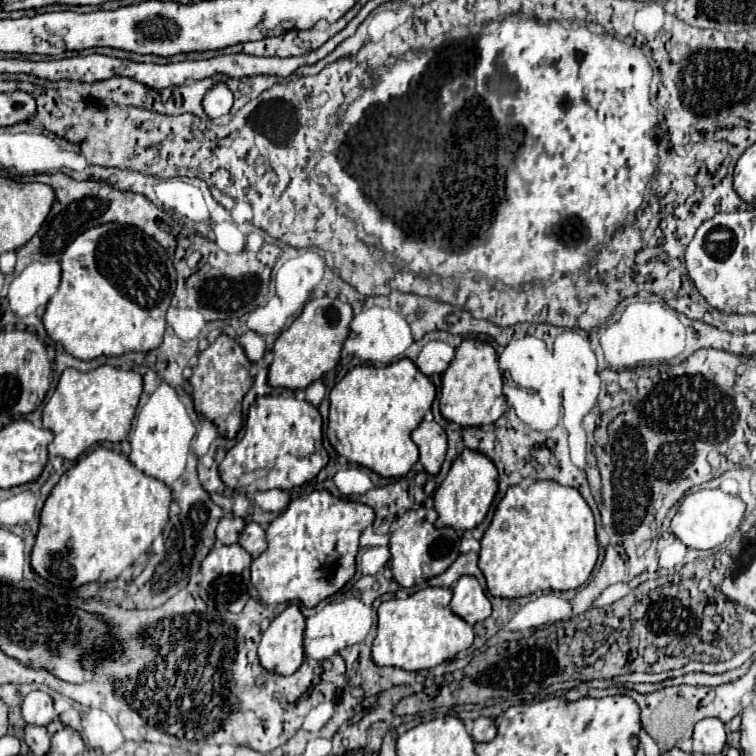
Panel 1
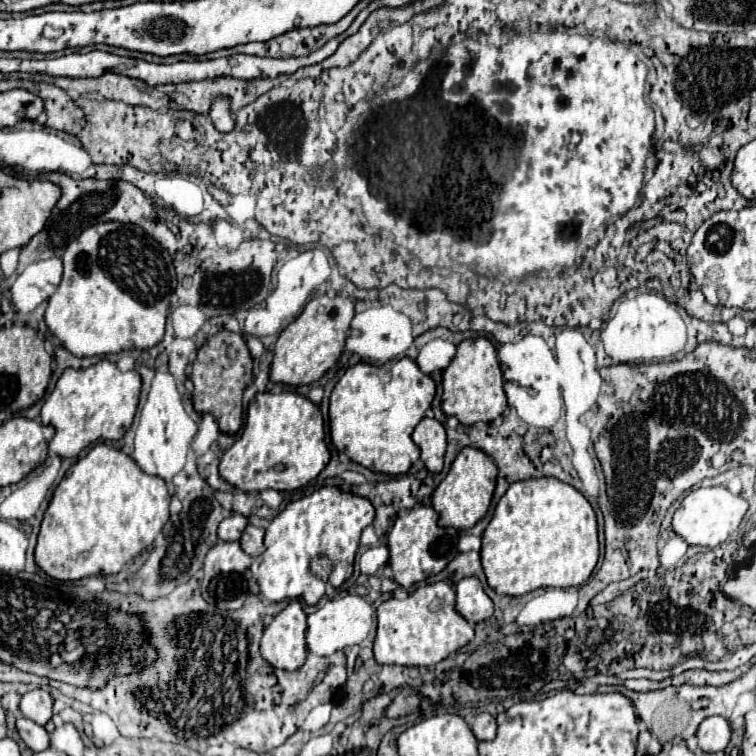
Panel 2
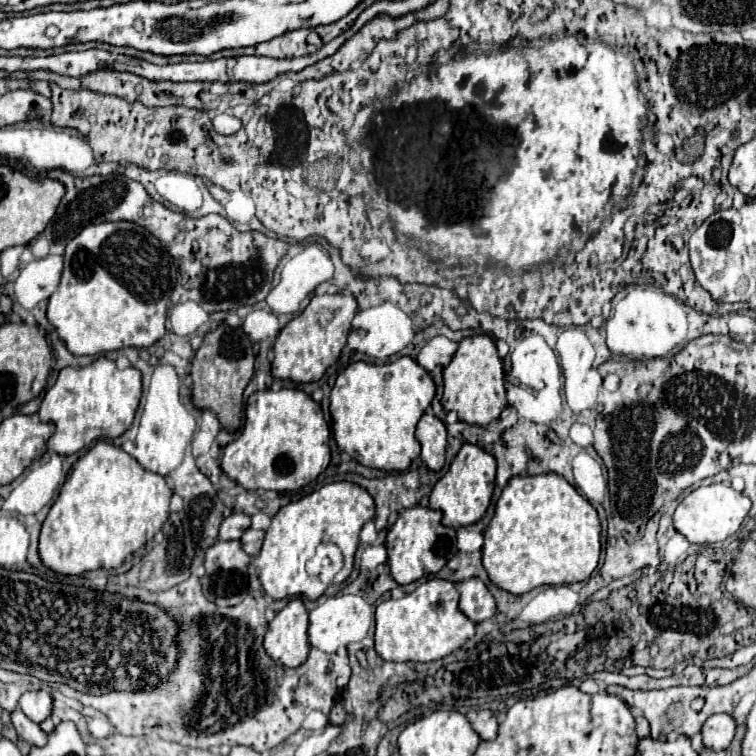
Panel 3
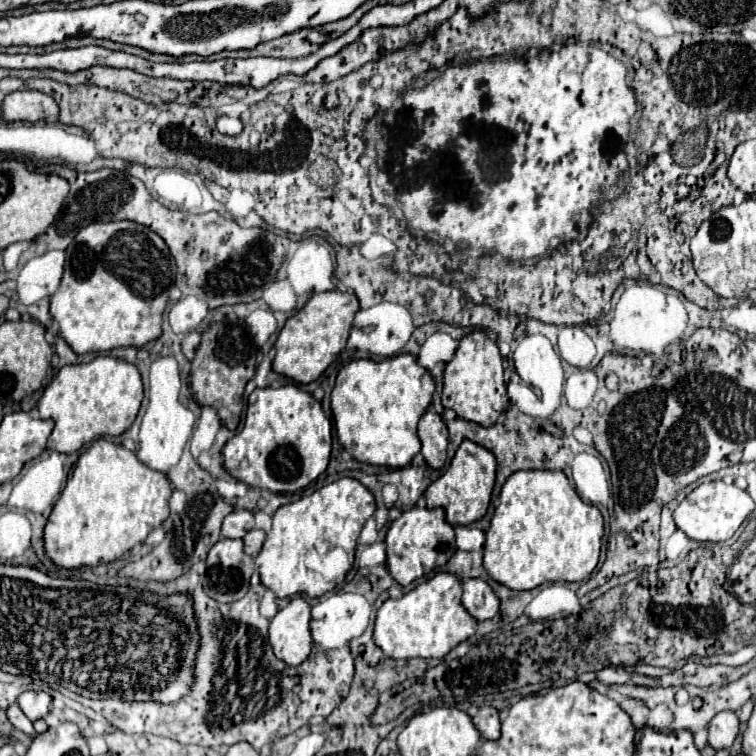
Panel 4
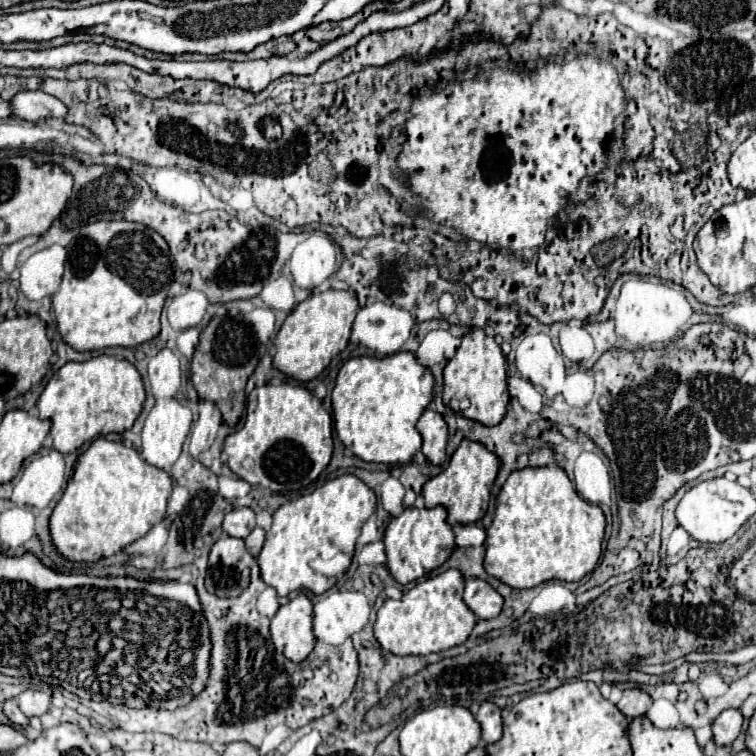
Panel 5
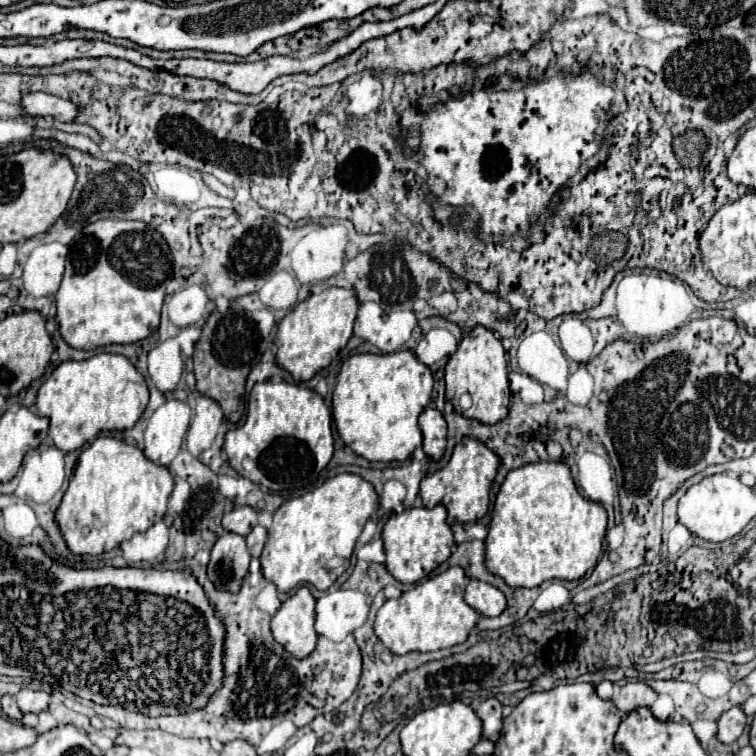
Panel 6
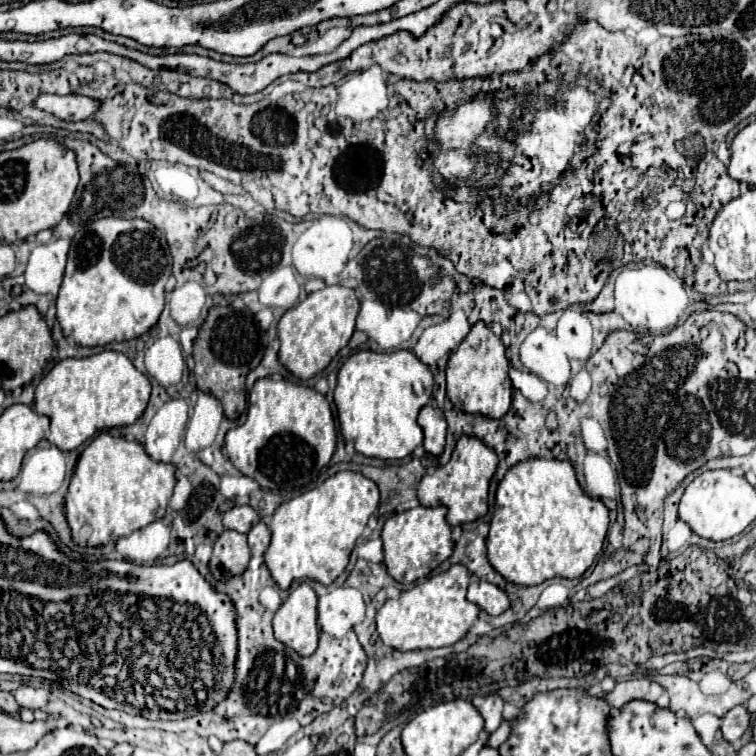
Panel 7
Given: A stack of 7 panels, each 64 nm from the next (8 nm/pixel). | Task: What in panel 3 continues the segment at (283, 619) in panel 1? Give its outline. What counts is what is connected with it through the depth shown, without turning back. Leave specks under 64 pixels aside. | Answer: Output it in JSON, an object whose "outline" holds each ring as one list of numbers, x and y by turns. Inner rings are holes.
{"outline":[[292,598,268,624,264,634,264,650,276,664,284,668,298,668,306,662,310,652,306,630,308,610,300,598]]}

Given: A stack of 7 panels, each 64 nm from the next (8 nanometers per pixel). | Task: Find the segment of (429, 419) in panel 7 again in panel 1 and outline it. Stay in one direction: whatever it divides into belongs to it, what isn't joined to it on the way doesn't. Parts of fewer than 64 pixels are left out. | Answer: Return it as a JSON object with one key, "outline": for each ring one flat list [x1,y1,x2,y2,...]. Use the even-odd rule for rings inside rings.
{"outline":[[422,420,412,432,412,440,420,450,420,462,428,474,438,474,446,456,446,432,434,420]]}

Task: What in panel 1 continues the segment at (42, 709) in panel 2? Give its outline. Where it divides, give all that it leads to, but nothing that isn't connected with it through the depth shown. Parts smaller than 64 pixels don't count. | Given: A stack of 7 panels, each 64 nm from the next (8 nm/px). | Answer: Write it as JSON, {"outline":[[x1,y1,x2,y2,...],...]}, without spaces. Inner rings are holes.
{"outline":[[40,690,30,692,22,702,22,716,24,716,26,724,48,726,56,718,52,698]]}

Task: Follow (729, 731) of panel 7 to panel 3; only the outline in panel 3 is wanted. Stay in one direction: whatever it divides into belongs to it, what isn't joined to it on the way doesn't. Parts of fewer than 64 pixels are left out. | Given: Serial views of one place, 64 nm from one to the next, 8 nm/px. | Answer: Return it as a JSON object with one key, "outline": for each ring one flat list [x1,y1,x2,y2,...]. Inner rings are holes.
{"outline":[[728,714,710,716,702,726,702,744,710,750,726,750,734,738,736,722]]}

